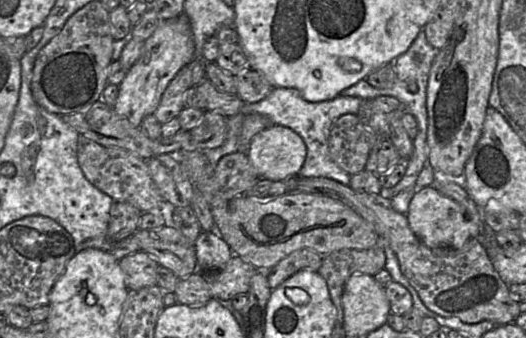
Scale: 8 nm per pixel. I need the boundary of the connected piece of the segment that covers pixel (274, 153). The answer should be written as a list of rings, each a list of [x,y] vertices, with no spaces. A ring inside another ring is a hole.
[[[275,124],[257,133],[246,153],[259,178],[279,181],[299,177],[306,145],[292,129]]]

